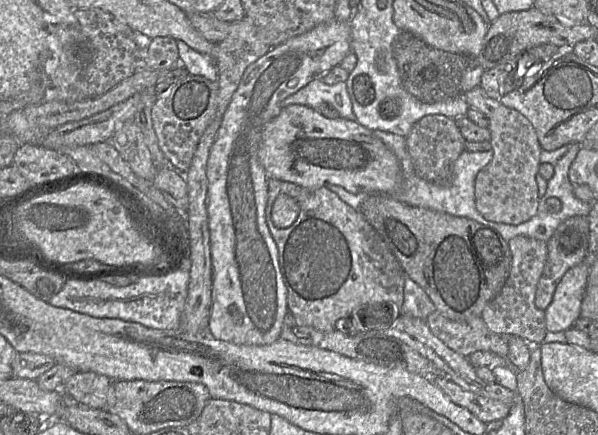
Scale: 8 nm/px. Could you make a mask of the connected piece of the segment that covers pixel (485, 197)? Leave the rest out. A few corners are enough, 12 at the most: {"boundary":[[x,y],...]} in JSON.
{"boundary":[[477,86],[492,160],[475,179],[477,211],[518,225],[536,214],[536,132]]}

